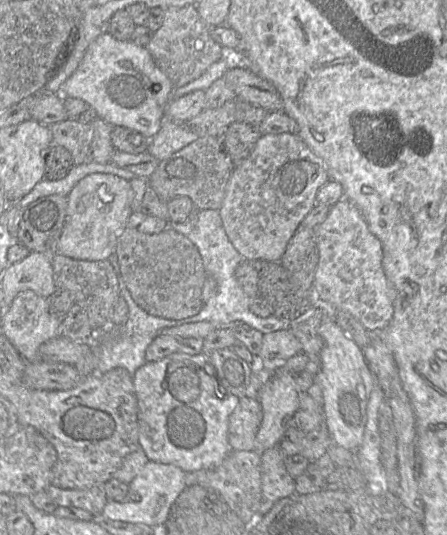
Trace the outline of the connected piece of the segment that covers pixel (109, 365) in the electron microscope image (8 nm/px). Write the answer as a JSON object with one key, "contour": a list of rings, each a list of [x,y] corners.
{"contour":[[[116,253],[111,254],[107,260],[114,269],[118,280],[120,295],[127,303],[129,314],[127,321],[123,325],[109,326],[104,331],[96,333],[96,341],[92,341],[92,351],[96,356],[96,373],[105,374],[116,368],[123,368],[133,376],[135,372],[147,362],[145,359],[147,347],[162,330],[177,327],[177,325],[175,325],[177,324],[177,320],[168,320],[153,316],[138,306],[123,282]]]}

